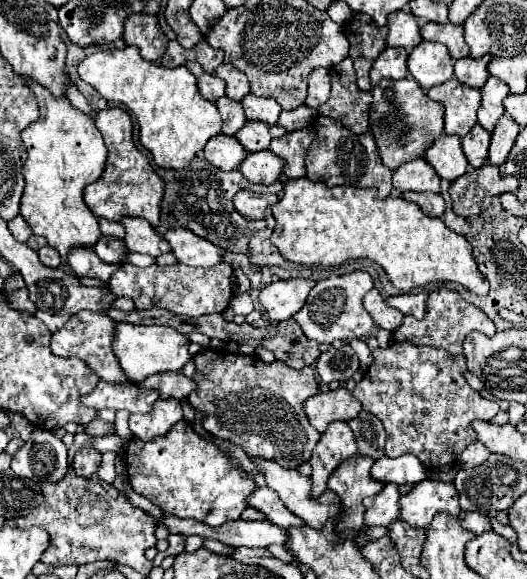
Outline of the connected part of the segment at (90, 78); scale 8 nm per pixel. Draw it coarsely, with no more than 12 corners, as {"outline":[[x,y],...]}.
{"outline":[[135,46],[95,52],[79,76],[139,120],[159,168],[221,132],[185,68]]}

